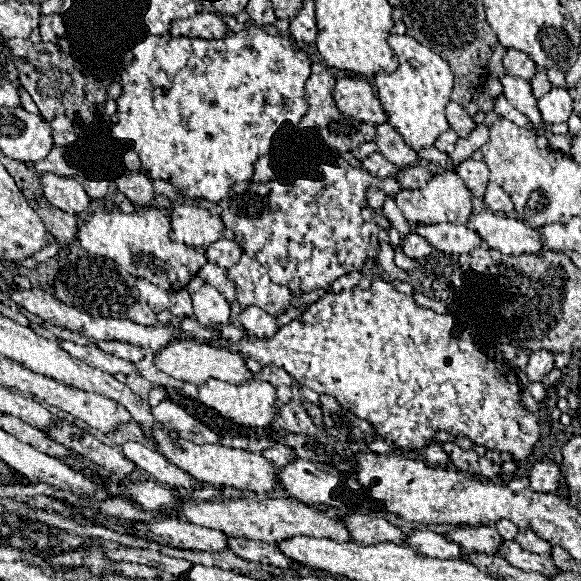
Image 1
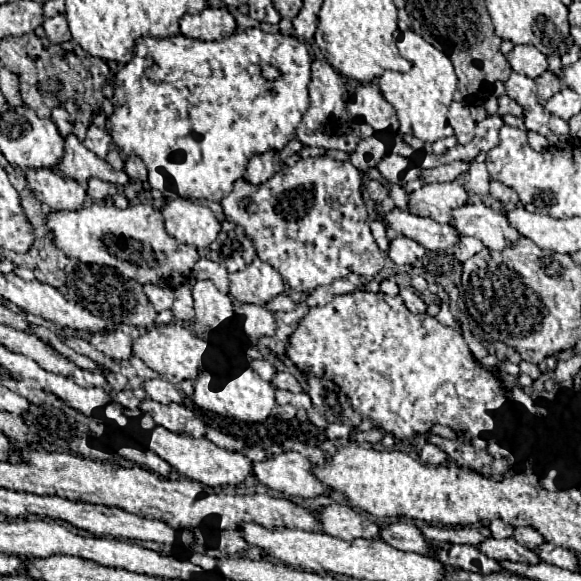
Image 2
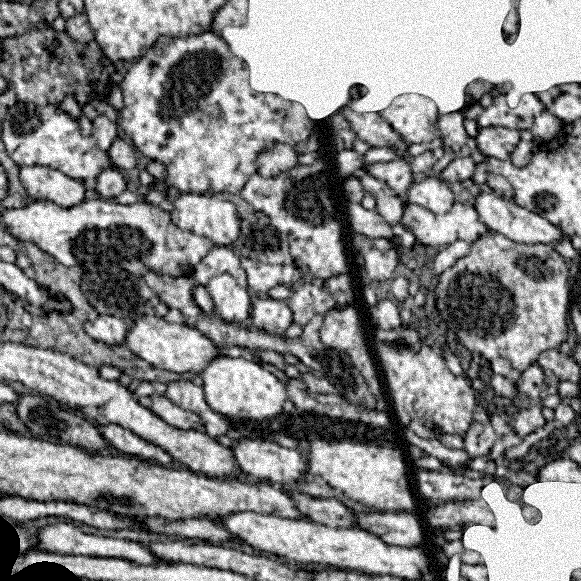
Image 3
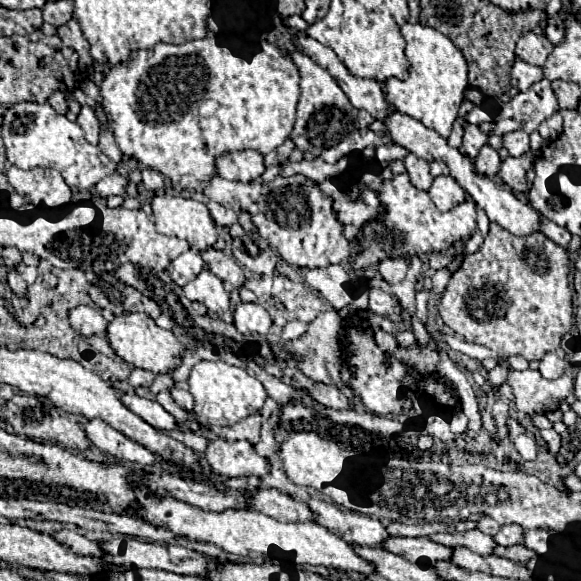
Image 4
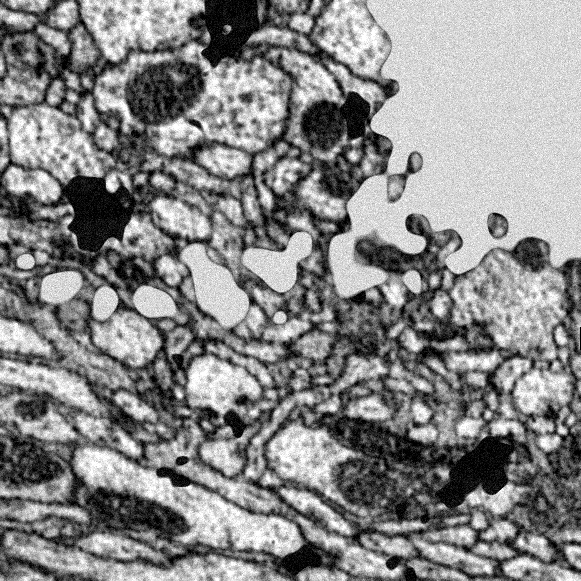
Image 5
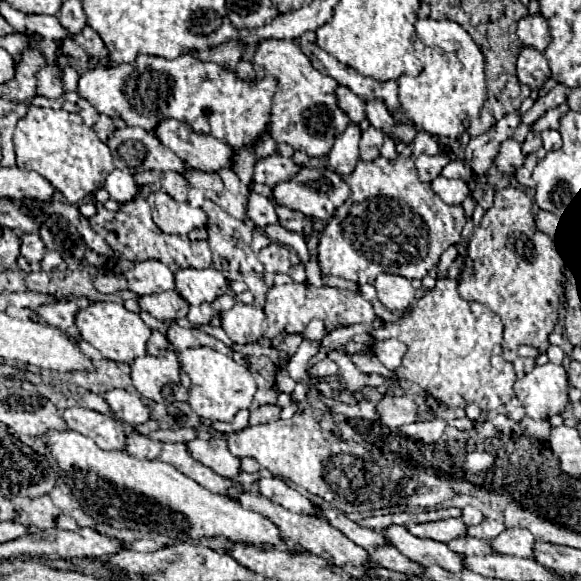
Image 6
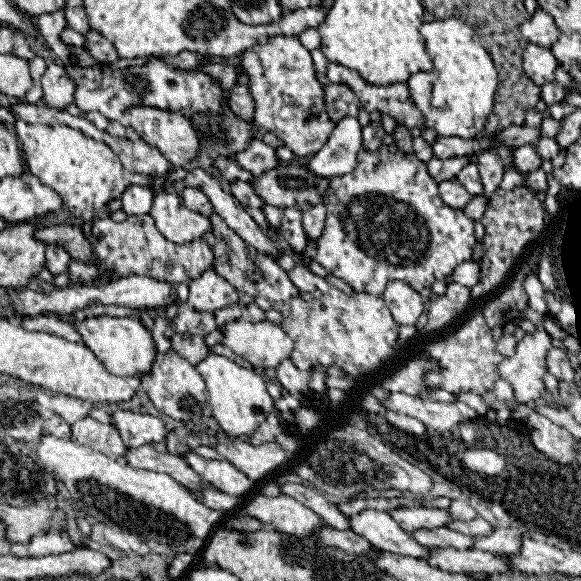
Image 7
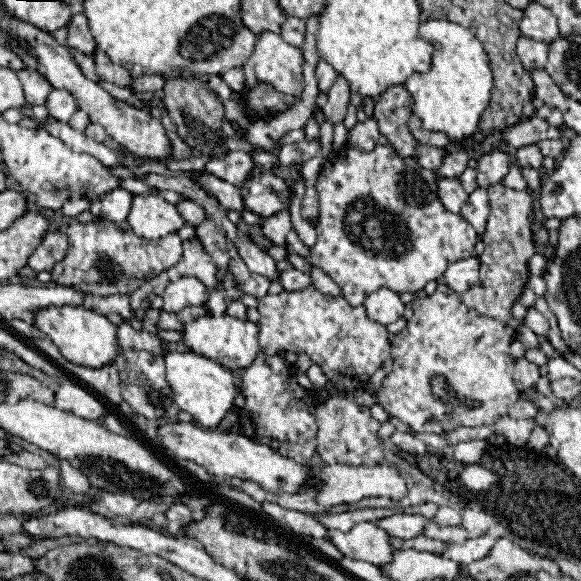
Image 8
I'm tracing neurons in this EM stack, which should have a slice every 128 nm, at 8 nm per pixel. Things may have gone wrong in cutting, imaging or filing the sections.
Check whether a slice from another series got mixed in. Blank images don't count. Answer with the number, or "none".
none

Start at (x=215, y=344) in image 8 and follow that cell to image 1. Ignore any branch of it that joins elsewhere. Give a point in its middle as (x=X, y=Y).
(x=260, y=325)

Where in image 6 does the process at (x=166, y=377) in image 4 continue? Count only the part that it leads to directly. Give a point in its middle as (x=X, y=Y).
(x=202, y=314)

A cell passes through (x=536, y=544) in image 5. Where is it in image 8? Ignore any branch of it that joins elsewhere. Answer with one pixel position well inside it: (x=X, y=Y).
(x=474, y=549)

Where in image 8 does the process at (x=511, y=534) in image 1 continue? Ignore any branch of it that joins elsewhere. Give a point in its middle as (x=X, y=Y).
(x=448, y=517)

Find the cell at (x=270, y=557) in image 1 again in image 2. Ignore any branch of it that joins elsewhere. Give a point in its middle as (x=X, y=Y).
(x=229, y=541)

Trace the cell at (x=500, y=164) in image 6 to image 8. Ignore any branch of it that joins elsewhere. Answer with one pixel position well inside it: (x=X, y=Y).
(x=530, y=156)

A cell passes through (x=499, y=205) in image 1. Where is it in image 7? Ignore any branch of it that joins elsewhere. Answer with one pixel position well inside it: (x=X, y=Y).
(x=537, y=181)

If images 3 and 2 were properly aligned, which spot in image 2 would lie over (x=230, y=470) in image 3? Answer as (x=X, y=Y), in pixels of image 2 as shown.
(x=216, y=474)

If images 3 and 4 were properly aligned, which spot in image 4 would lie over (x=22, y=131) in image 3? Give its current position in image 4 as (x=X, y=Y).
(x=14, y=133)

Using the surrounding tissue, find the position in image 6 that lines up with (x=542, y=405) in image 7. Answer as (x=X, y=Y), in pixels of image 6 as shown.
(x=556, y=419)

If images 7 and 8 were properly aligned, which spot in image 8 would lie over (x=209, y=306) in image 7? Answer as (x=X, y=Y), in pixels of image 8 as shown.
(x=186, y=306)

